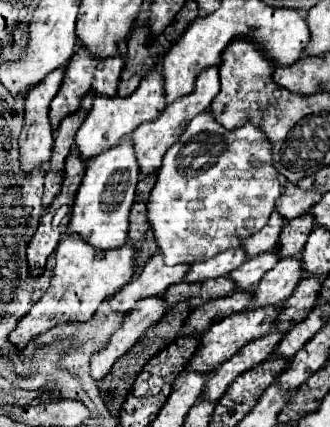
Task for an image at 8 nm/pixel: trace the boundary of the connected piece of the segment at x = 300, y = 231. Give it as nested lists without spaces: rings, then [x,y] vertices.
[[[304,214],[304,216],[298,216],[298,218],[286,222],[282,232],[280,232],[278,244],[276,244],[278,248],[274,250],[274,252],[278,252],[280,260],[282,258],[294,258],[296,254],[300,254],[312,228],[314,228],[314,220],[310,214]]]

